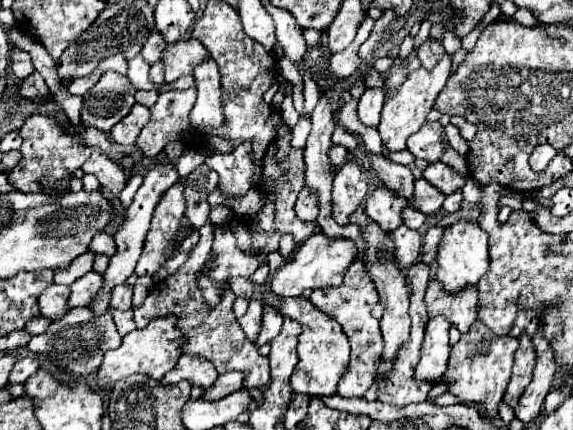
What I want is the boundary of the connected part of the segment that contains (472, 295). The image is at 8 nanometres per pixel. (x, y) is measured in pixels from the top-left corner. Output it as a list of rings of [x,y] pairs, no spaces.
[[[430,280],[428,292],[426,292],[426,308],[428,316],[446,316],[448,322],[456,324],[458,330],[464,334],[468,332],[468,326],[476,318],[478,308],[478,290],[476,286],[466,286],[460,292],[446,292],[442,290],[440,282]]]

